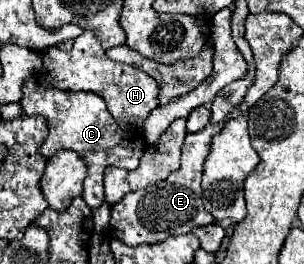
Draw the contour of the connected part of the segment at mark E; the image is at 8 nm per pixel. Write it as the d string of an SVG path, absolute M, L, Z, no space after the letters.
M207 125L203 131L195 133L195 135L187 135L185 143L181 147L181 167L169 175L169 179L149 187L149 189L139 189L133 193L127 193L117 205L111 207L111 227L109 231L113 233L113 237L109 239L119 239L129 247L137 247L143 243L161 243L171 235L187 235L191 233L191 229L201 227L201 225L209 225L213 223L213 217L203 209L203 201L201 201L201 171L203 171L203 161L209 155L209 145L211 145L211 137L217 135L223 129L221 125Z

